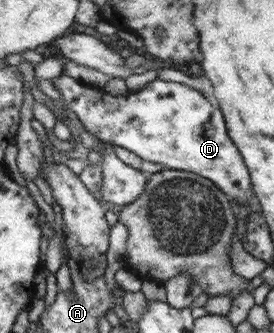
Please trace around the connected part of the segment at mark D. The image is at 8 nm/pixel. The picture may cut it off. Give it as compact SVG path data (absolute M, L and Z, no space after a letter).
M68 75L51 76L52 83L62 93L69 109L76 113L78 121L97 141L106 145L117 145L132 151L146 161L160 163L168 170L190 171L210 178L219 187L225 189L237 205L244 205L252 197L252 175L244 163L241 151L234 145L228 135L223 113L212 99L204 97L189 85L160 79L147 83L141 90L122 95L110 95L103 89L88 86Z

